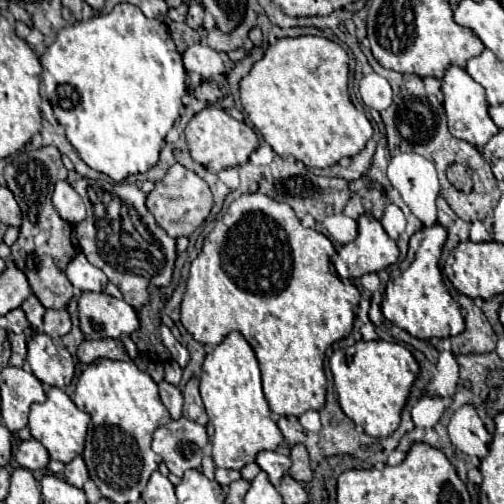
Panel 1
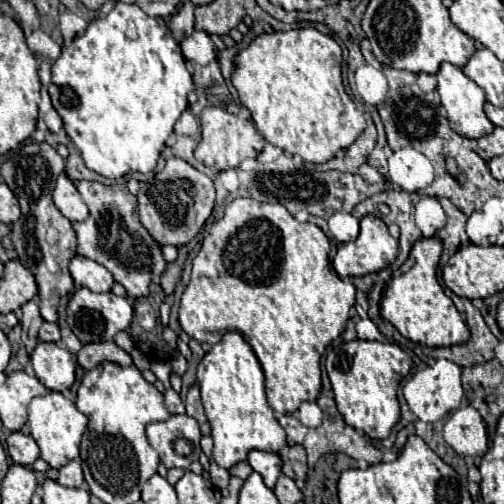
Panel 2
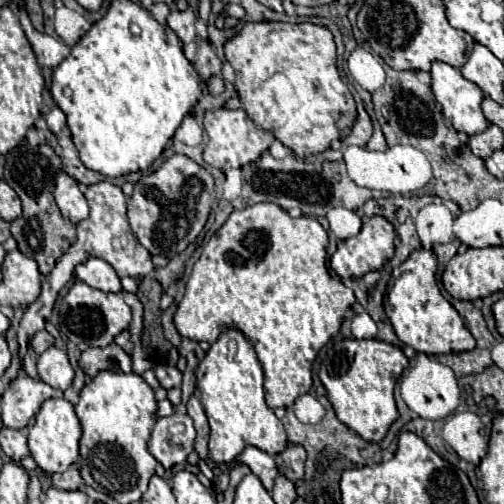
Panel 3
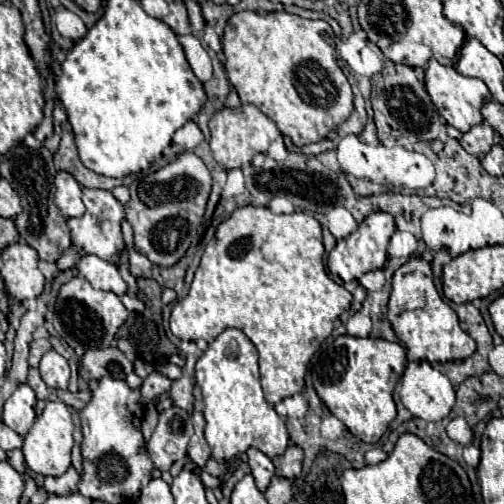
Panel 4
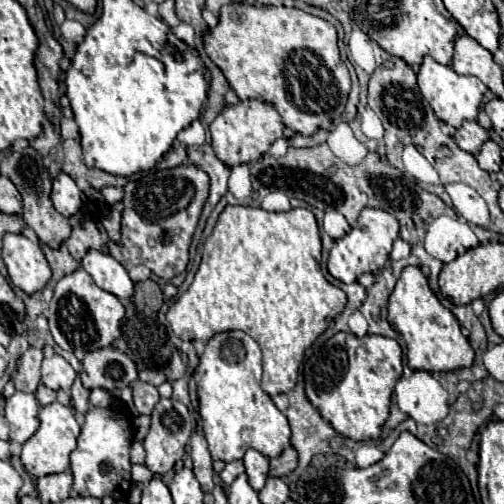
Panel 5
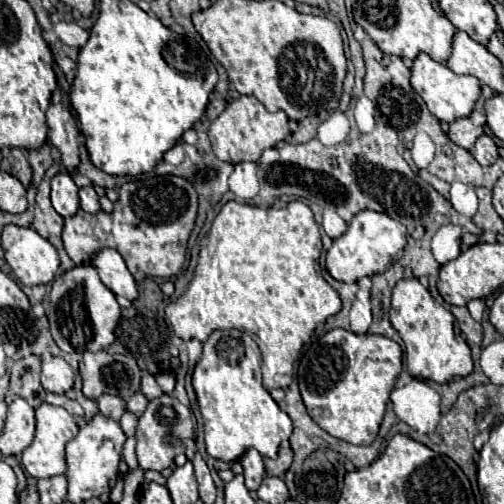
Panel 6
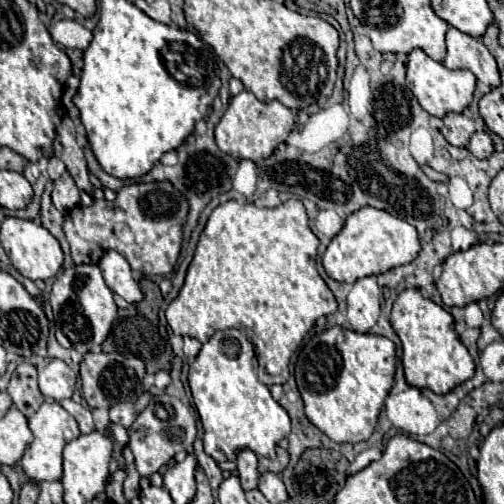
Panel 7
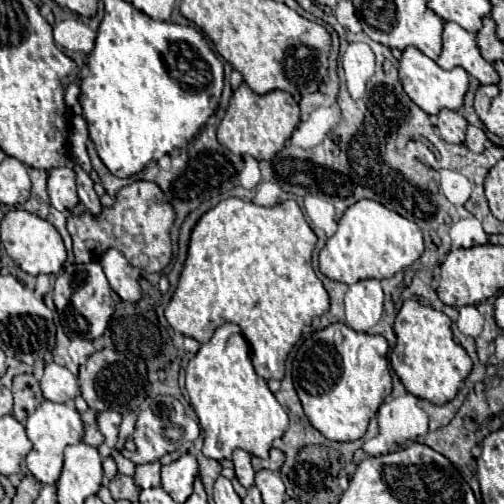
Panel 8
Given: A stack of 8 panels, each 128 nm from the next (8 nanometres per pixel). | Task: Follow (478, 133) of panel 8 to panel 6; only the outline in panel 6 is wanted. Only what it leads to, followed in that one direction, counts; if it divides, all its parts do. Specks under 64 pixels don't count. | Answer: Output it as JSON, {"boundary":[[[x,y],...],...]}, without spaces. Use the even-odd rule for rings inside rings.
{"boundary":[[[480,136],[472,148],[472,154],[474,158],[482,164],[482,166],[492,166],[498,158],[498,148],[494,144],[494,140],[490,136]]]}

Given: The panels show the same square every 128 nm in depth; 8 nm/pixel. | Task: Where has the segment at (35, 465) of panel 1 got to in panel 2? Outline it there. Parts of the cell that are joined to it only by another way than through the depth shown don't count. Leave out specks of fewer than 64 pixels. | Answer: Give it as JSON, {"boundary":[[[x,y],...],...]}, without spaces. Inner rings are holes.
{"boundary":[[[12,432],[6,442],[8,442],[8,454],[16,464],[32,466],[34,460],[40,458],[40,448],[32,436],[26,436],[22,432]]]}

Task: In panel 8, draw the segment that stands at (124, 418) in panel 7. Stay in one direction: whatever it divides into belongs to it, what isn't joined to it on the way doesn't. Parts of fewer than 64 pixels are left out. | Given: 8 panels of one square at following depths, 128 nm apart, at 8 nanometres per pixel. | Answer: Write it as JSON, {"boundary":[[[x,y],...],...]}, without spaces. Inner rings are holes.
{"boundary":[[[104,410],[104,412],[100,412],[100,418],[98,418],[100,432],[104,434],[104,442],[110,448],[114,448],[114,444],[116,444],[120,422],[122,422],[122,416],[116,410]]]}

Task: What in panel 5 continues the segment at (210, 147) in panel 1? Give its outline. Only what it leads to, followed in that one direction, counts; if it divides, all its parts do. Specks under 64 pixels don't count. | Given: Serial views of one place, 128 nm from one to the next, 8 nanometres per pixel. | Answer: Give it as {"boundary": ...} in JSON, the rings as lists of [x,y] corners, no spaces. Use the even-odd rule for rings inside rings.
{"boundary":[[[246,100],[238,106],[226,106],[222,114],[216,116],[216,120],[210,124],[212,148],[226,166],[250,164],[264,156],[276,138],[282,138],[282,130],[284,124],[272,104],[264,104],[260,100]]]}

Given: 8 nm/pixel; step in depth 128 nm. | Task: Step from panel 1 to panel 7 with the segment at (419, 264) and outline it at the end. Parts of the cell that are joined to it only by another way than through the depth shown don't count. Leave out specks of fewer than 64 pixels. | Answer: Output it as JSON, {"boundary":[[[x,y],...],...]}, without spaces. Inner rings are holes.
{"boundary":[[[402,290],[392,306],[392,328],[402,342],[402,366],[406,382],[416,388],[430,388],[436,394],[446,394],[454,386],[474,376],[474,360],[454,332],[454,318],[450,312],[424,298],[420,290]]]}

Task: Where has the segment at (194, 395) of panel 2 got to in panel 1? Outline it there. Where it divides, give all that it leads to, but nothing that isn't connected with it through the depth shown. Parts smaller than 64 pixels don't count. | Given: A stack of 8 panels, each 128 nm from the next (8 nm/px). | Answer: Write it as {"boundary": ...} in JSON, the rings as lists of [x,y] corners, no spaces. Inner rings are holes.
{"boundary":[[[190,378],[182,394],[184,394],[184,416],[206,426],[208,416],[206,416],[206,410],[204,410],[200,392],[198,392],[198,378]]]}

